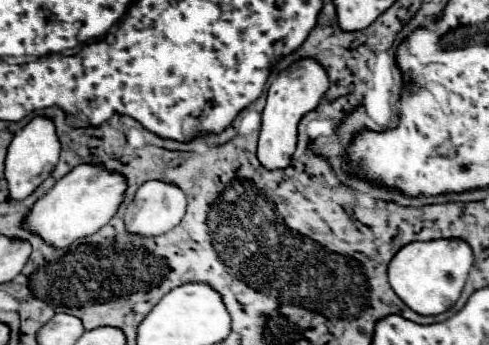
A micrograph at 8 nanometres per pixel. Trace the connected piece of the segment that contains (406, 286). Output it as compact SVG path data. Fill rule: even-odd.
M414 241L402 247L388 265L388 279L394 293L418 315L440 315L460 297L472 267L472 253L466 241Z

